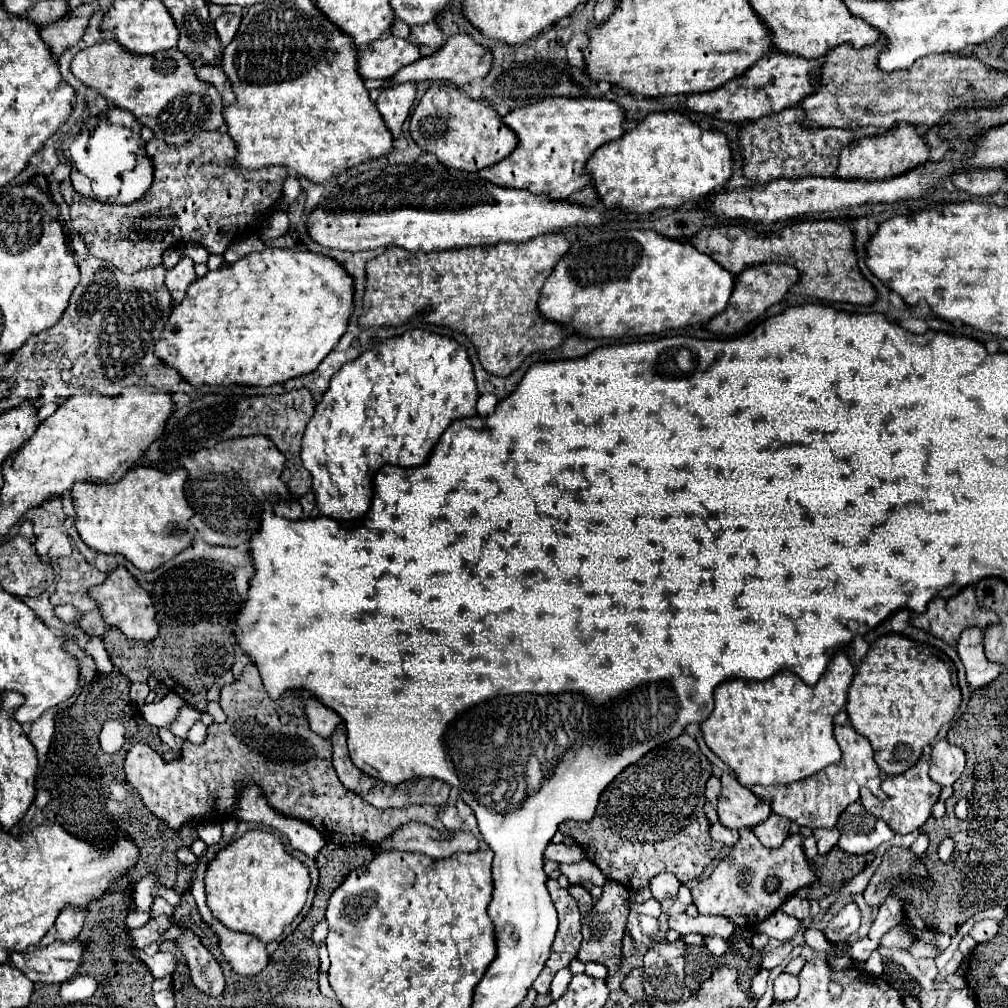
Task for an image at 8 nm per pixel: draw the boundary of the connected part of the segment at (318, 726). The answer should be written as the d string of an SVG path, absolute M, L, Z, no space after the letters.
M312 697L306 701L306 715L310 721L310 729L324 739L330 739L332 731L340 723L340 717L332 709L324 707L320 701L316 701Z

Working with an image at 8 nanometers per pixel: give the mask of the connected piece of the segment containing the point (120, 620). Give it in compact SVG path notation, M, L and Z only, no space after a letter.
M118 565L116 569L112 569L112 573L108 573L106 581L100 585L94 585L88 595L98 603L100 607L100 615L108 625L116 625L126 637L136 639L136 641L152 641L158 633L158 625L154 621L156 617L156 609L152 605L152 597L136 583L136 579L132 577L132 573Z

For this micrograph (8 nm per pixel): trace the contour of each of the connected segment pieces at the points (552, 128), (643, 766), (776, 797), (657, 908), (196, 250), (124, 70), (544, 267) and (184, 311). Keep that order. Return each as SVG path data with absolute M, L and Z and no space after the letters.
M547 97L530 107L510 111L504 123L518 135L518 149L496 165L482 169L480 177L500 187L528 189L534 195L548 193L552 199L568 199L592 181L586 163L594 151L626 133L626 111L608 99Z
M682 733L678 739L668 741L650 753L646 753L638 763L626 767L600 795L596 815L588 823L566 821L558 829L572 837L576 845L584 851L586 859L596 863L600 871L628 891L638 891L650 885L650 879L658 873L674 873L680 883L692 883L700 879L704 869L718 859L724 845L712 841L708 835L710 821L704 815L704 787L712 775L710 761L700 751L694 737Z
M836 725L834 727L836 741L842 751L840 763L832 763L820 773L792 783L792 785L774 785L774 787L752 787L752 793L760 797L760 801L768 801L772 811L780 817L786 817L802 827L824 827L832 829L840 817L840 813L860 797L860 789L868 787L878 799L884 799L884 791L880 789L880 769L874 761L874 751L870 747L870 741L862 737L852 725Z
M629 898L627 901L627 906L631 911L644 913L652 917L659 917L662 914L660 903L654 898L651 898L650 900L643 903L642 905L632 902L632 900Z
M186 244L182 253L192 259L195 264L206 264L209 257L208 251L201 245Z
M102 41L76 53L72 73L88 87L98 89L114 107L130 111L140 125L154 131L166 145L186 145L202 131L218 131L224 125L224 101L206 81L196 77L196 67L186 53L172 47L152 55L128 53L116 41Z
M550 233L534 237L526 243L500 243L492 247L466 247L448 251L406 251L400 247L388 247L382 255L374 257L366 265L368 283L364 295L364 309L360 313L360 325L402 325L402 323L432 323L448 325L470 337L476 345L480 363L488 373L498 377L508 377L520 367L524 357L536 351L546 351L562 345L566 339L566 329L560 323L548 321L538 311L540 289L550 277L552 269L570 249L570 241L564 233Z
M266 247L264 251L256 251L256 253L248 255L248 257L242 257L240 261L236 261L232 265L224 263L220 269L208 271L206 277L196 279L188 287L188 293L186 293L184 301L172 309L170 319L166 323L166 329L164 329L164 335L156 343L154 353L164 363L168 363L170 367L176 367L178 373L186 381L190 381L192 385L204 385L204 383L210 383L210 385L234 385L234 383L238 383L238 385L262 385L262 387L270 387L274 383L284 383L284 381L288 381L292 377L312 373L322 363L322 359L338 345L338 341L346 333L348 319L350 319L350 315L354 311L352 293L354 293L354 281L330 257L324 257L320 253L312 253L312 251L306 251L306 249L296 249L296 247L294 249L274 249L274 247Z

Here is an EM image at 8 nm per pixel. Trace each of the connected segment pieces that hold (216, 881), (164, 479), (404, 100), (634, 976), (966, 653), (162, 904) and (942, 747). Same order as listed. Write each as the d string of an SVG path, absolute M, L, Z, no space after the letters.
M254 829L218 851L206 869L204 883L206 903L224 927L256 935L260 941L270 943L302 911L310 887L310 873L300 859L284 849L280 837Z
M136 465L128 469L128 473L120 481L112 485L92 485L88 481L76 481L76 485L72 485L70 495L72 495L72 505L76 511L76 529L80 539L94 551L124 555L140 571L152 571L160 567L162 563L166 563L168 559L184 551L196 533L196 529L190 525L190 517L194 513L188 507L184 497L186 477L188 473L182 467L176 467L170 473L164 473L152 465Z
M408 81L404 85L394 85L394 87L380 91L376 105L394 137L400 135L402 123L410 115L410 107L412 107L414 99L416 99L416 83L414 81Z
M634 967L626 979L622 981L622 991L640 999L640 1001L648 1001L650 1003L650 997L646 995L646 991L642 991L642 985L644 985L644 967Z
M968 627L964 629L964 633L958 639L958 655L966 667L966 679L972 687L984 687L990 681L994 681L1000 671L1002 665L988 661L988 657L984 657L984 635L980 627Z
M158 898L154 901L154 905L151 908L151 919L154 919L164 913L169 909L169 915L174 912L174 907L172 907L165 899Z
M936 741L932 745L930 777L940 787L952 787L964 771L964 751L948 741Z

